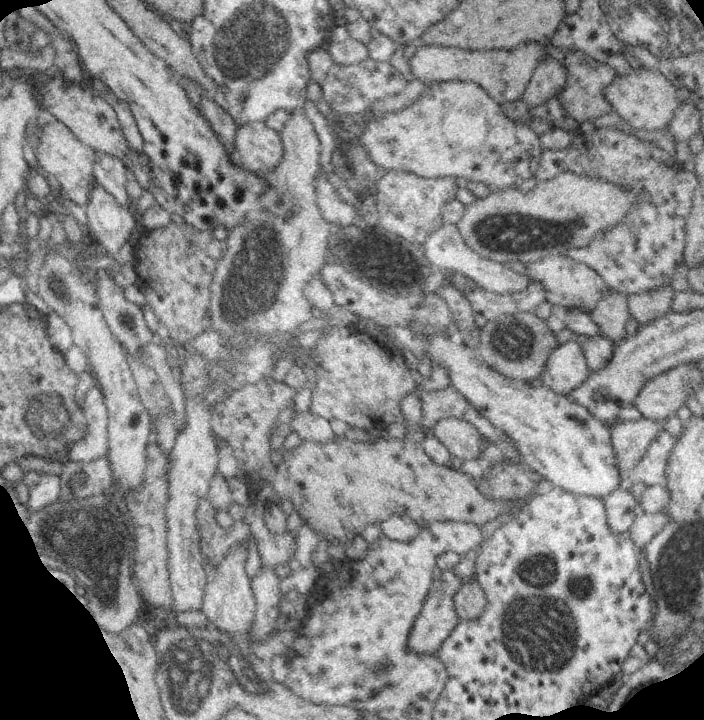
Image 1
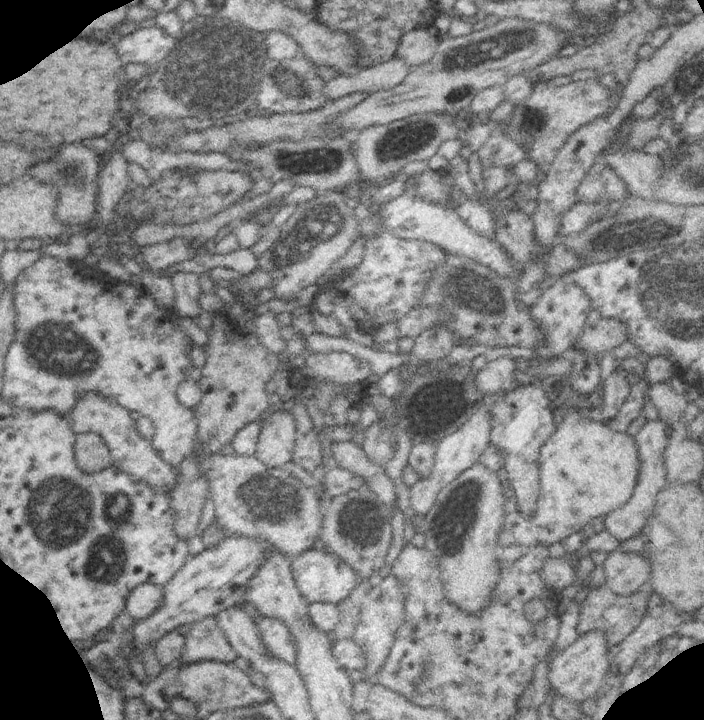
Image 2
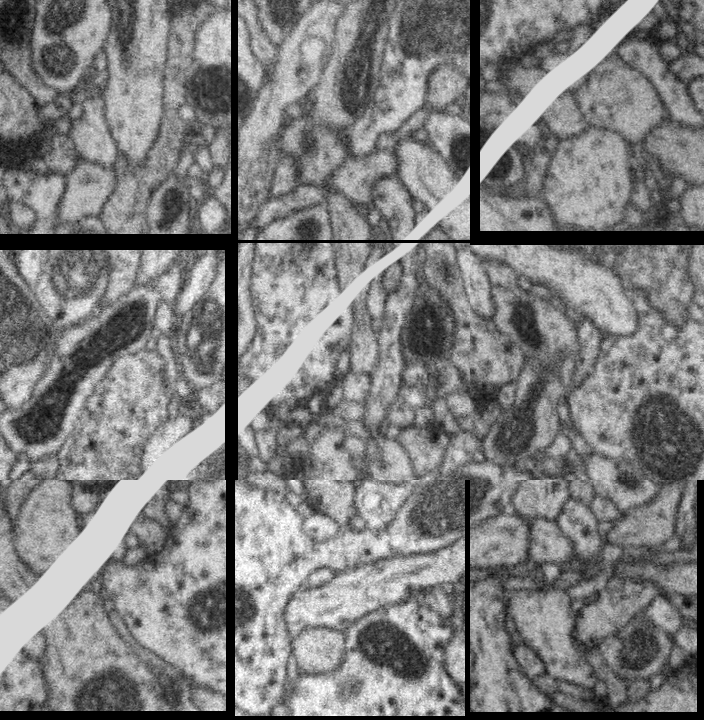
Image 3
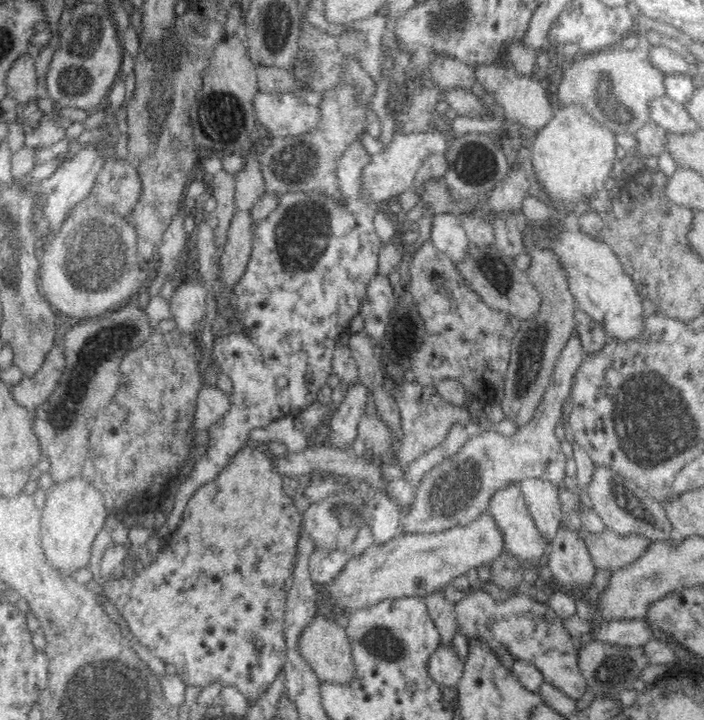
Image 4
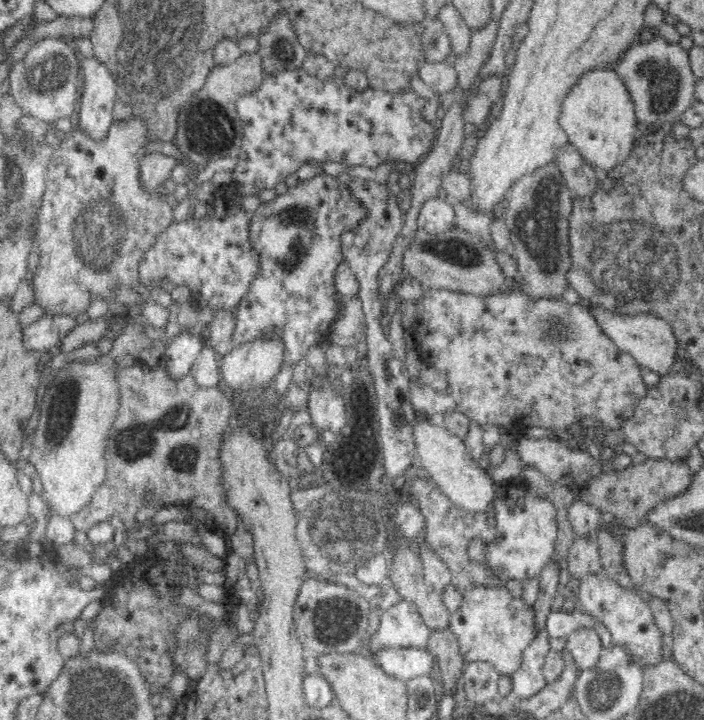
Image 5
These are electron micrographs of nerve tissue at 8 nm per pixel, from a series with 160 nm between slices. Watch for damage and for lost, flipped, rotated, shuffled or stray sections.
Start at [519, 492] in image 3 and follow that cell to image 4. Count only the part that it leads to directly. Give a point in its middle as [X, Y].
[544, 502]

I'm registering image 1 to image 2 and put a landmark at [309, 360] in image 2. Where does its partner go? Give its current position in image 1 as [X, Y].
[350, 397]

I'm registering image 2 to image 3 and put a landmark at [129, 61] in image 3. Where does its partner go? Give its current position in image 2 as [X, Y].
[505, 43]

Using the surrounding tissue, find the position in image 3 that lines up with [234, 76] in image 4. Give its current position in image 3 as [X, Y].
[225, 56]

